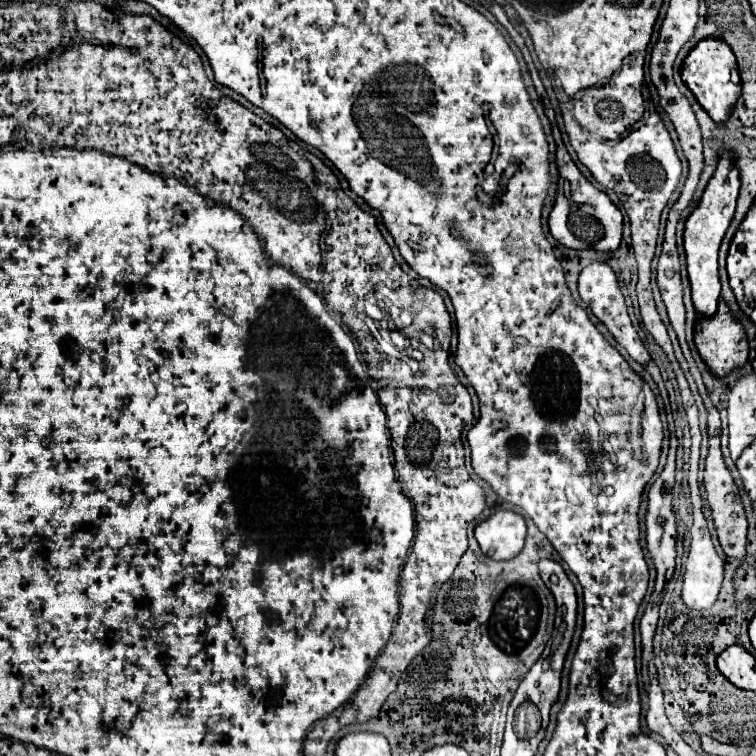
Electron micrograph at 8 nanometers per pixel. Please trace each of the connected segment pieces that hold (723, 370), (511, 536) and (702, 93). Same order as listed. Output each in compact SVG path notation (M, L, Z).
M720 298L718 310L716 310L714 316L700 316L700 314L696 316L694 342L696 342L696 348L702 356L702 360L708 364L708 368L716 376L728 374L730 370L742 366L748 358L748 340L746 340L744 326L732 316L732 312L730 312L728 304L724 302L724 298Z
M498 510L474 528L482 552L494 560L512 560L526 538L526 522L512 510Z
M718 38L700 40L682 62L682 80L716 122L724 122L728 112L732 112L732 104L736 104L740 84L732 82L732 68L736 68L736 56L732 48Z

